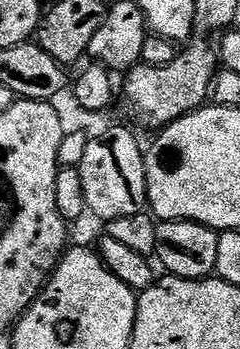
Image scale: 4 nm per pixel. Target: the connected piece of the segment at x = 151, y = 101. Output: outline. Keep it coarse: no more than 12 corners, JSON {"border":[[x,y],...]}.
{"border":[[190,42],[124,76],[125,103],[164,129],[210,102],[219,51]]}

